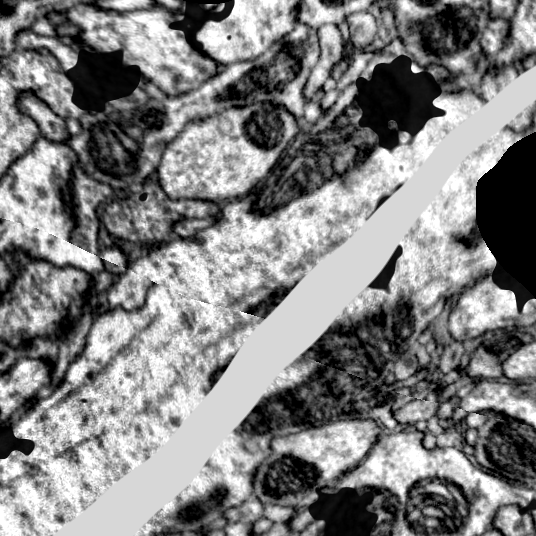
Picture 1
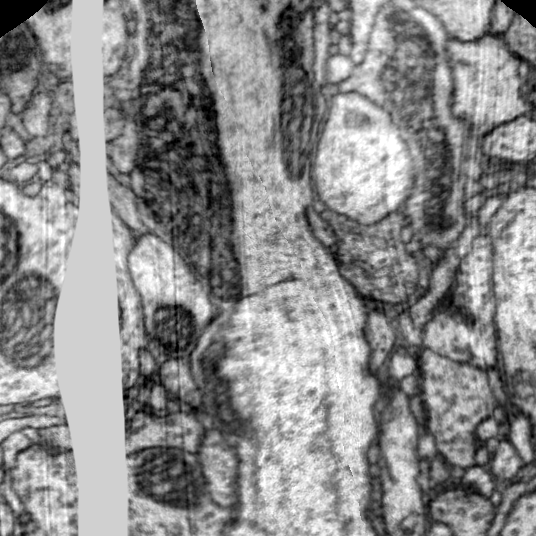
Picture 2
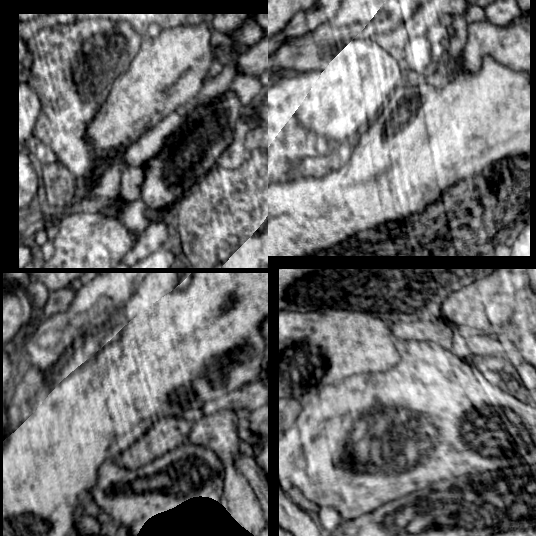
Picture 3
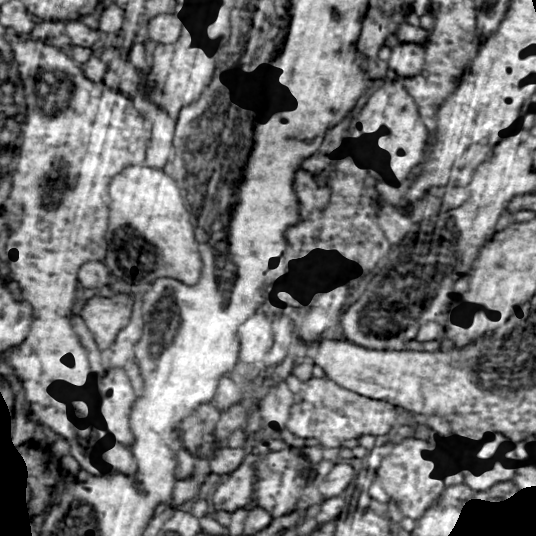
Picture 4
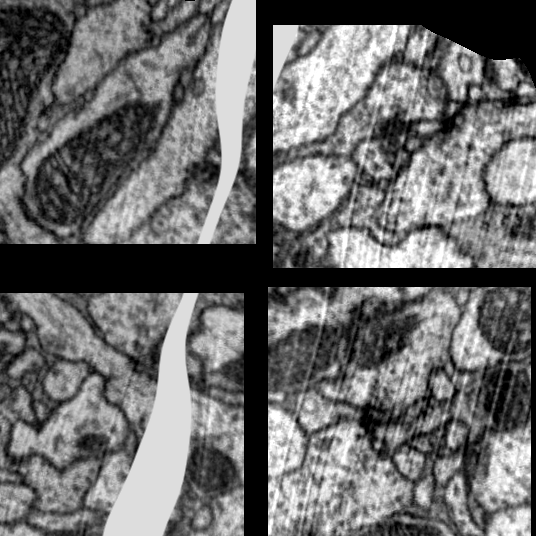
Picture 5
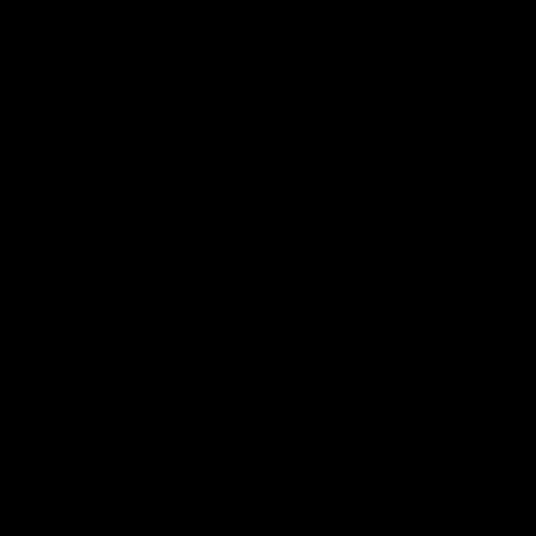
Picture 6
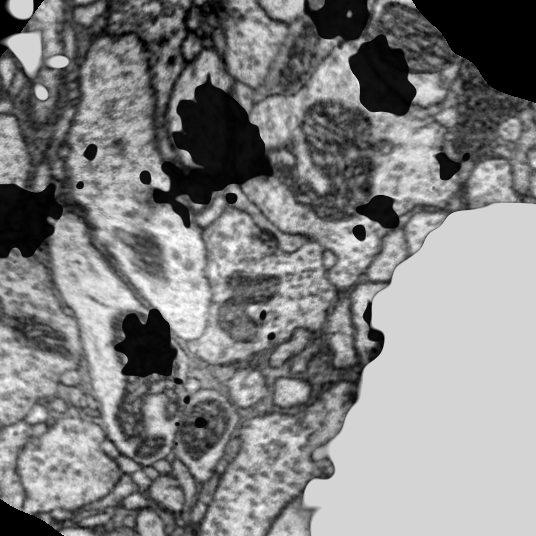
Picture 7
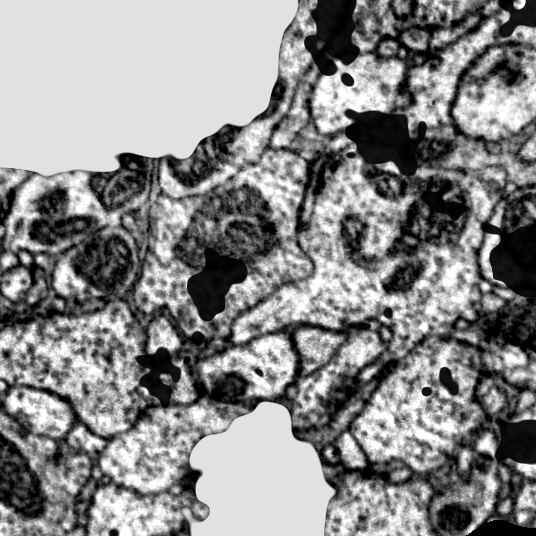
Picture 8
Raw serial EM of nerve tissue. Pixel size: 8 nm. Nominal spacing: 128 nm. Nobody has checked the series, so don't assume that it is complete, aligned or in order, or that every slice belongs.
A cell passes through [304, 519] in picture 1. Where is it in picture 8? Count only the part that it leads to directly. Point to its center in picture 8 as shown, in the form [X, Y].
[170, 442]

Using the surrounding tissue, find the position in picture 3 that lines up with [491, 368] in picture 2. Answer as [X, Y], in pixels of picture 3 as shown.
[86, 200]

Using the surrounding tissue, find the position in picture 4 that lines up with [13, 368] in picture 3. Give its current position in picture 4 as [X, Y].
[235, 474]

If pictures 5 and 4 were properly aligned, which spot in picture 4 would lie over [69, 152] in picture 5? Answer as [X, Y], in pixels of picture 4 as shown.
[411, 312]

